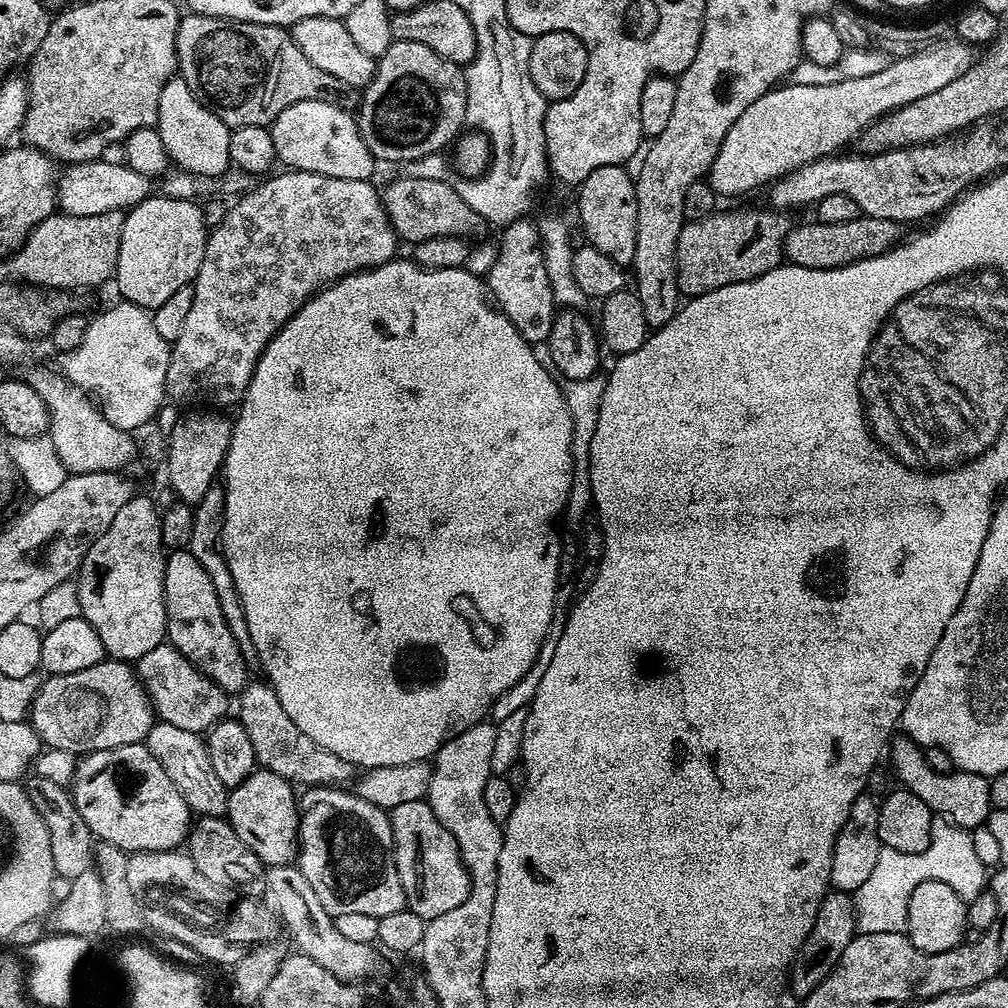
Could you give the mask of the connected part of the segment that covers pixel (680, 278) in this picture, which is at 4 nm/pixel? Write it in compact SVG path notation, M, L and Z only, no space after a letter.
M736 208L733 212L717 210L701 220L690 220L678 234L678 250L676 251L676 284L681 293L689 297L699 296L710 288L721 288L747 280L757 280L770 270L781 267L784 260L784 240L790 231L787 215L765 208Z

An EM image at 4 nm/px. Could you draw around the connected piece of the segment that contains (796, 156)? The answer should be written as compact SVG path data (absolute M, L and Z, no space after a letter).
M949 42L939 44L937 48L931 48L922 54L893 59L885 63L878 74L870 74L866 78L840 79L837 84L802 86L788 82L789 84L777 86L750 106L746 106L746 110L742 110L740 117L730 126L730 130L722 138L718 154L712 159L706 182L714 189L717 197L744 196L755 188L763 189L771 185L781 176L790 174L810 162L839 153L843 144L850 143L852 139L853 143L865 129L888 113L895 112L910 102L918 102L918 98L926 98L926 94L934 94L934 90L942 90L942 86L954 82L954 78L966 74L966 70L970 70L974 62L972 52L973 49L963 42Z

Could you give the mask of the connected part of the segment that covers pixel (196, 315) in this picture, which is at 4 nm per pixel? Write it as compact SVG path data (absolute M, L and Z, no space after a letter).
M280 170L269 175L251 190L243 193L235 201L236 204L224 216L224 221L217 228L213 227L208 234L206 250L202 258L202 266L198 270L192 284L194 303L190 305L190 314L182 326L182 334L171 345L172 357L170 366L166 370L166 386L164 387L167 399L180 406L211 406L216 410L224 410L227 404L239 405L244 398L244 392L250 386L250 378L256 369L258 358L264 352L264 347L280 333L280 328L295 314L305 302L312 299L316 293L331 284L337 284L342 278L352 276L355 272L366 272L370 268L377 268L390 262L397 255L396 244L398 237L390 218L384 209L384 201L377 185L372 180L351 180L350 178L330 178L313 172L297 172L295 170Z

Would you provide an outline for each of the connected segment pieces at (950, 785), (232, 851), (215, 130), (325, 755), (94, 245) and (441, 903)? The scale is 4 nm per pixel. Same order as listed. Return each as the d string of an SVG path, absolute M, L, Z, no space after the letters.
M906 734L895 735L889 741L889 758L897 778L903 783L901 785L922 802L926 802L935 815L949 818L956 827L965 830L979 828L987 823L992 809L992 787L987 777L959 770L953 770L946 775L938 774L926 762L923 749Z
M201 816L195 821L194 827L188 833L186 851L192 857L194 866L205 878L210 878L219 888L231 890L237 894L260 894L266 888L266 866L238 838L238 834L232 829L231 824L222 816Z
M175 76L162 88L156 129L166 146L169 159L181 170L197 178L217 179L230 166L231 129L193 94L183 77Z
M249 682L238 693L238 700L240 700L238 719L254 746L256 763L259 767L291 780L296 786L301 786L300 784L304 784L303 786L344 786L347 785L348 779L349 781L353 779L353 764L338 758L338 754L330 754L330 750L315 744L310 737L298 730L298 726L294 726L294 722L290 722L290 714L282 710L282 702L278 702L278 694L271 684Z
M117 210L97 216L53 214L32 229L19 249L7 257L8 276L12 282L23 282L48 290L92 288L113 279L122 242L125 213Z
M427 799L418 802L402 802L402 806L390 809L392 822L392 847L396 854L398 878L406 894L407 911L418 914L424 921L442 918L449 910L462 906L466 894L470 894L470 878L464 865L454 834L438 822Z

